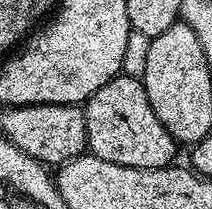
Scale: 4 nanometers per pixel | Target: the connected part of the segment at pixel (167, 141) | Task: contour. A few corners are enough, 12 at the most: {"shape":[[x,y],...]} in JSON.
{"shape":[[121,73],[84,104],[100,160],[155,170],[179,143],[141,78]]}

